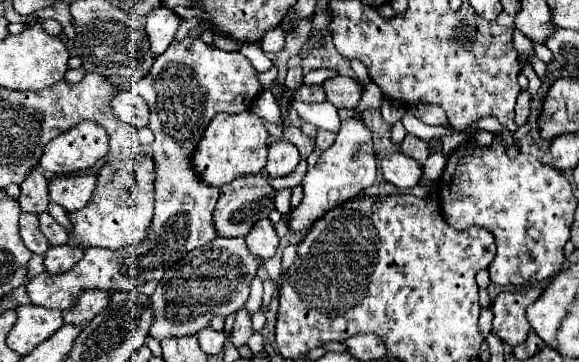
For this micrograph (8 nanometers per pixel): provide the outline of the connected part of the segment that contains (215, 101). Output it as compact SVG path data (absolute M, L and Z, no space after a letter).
M188 40L170 44L170 50L160 54L150 68L150 74L142 78L134 92L142 96L150 108L148 128L156 140L152 144L156 162L156 190L154 190L154 218L146 240L128 250L106 250L87 248L85 256L64 276L42 276L30 278L26 284L32 304L44 308L68 310L76 304L76 298L84 290L132 290L152 294L162 274L174 264L174 258L204 246L216 238L212 212L218 202L220 190L198 182L198 176L190 170L190 154L200 142L206 124L220 114L238 114L250 110L256 96L262 92L256 70L240 52L224 52L216 46L208 46L200 40Z

